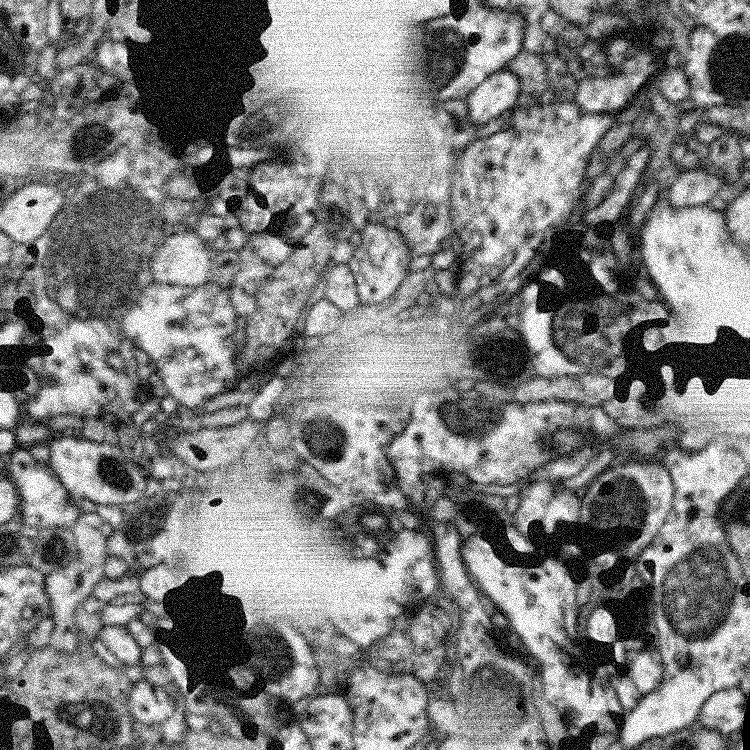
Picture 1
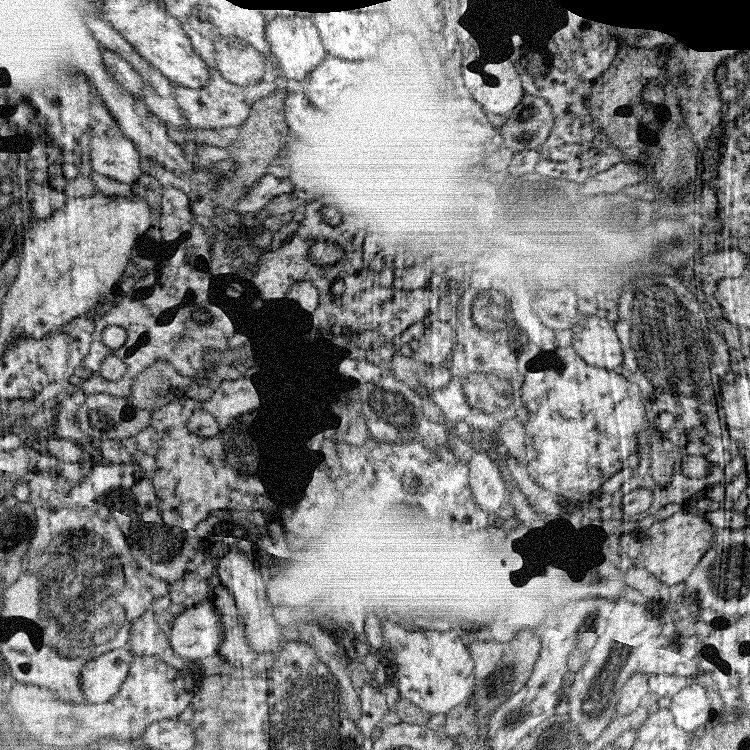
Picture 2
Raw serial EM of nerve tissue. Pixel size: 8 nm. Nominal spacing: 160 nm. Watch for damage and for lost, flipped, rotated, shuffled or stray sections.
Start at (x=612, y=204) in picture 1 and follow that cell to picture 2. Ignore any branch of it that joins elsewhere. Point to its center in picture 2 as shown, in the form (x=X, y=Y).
(x=49, y=104)

